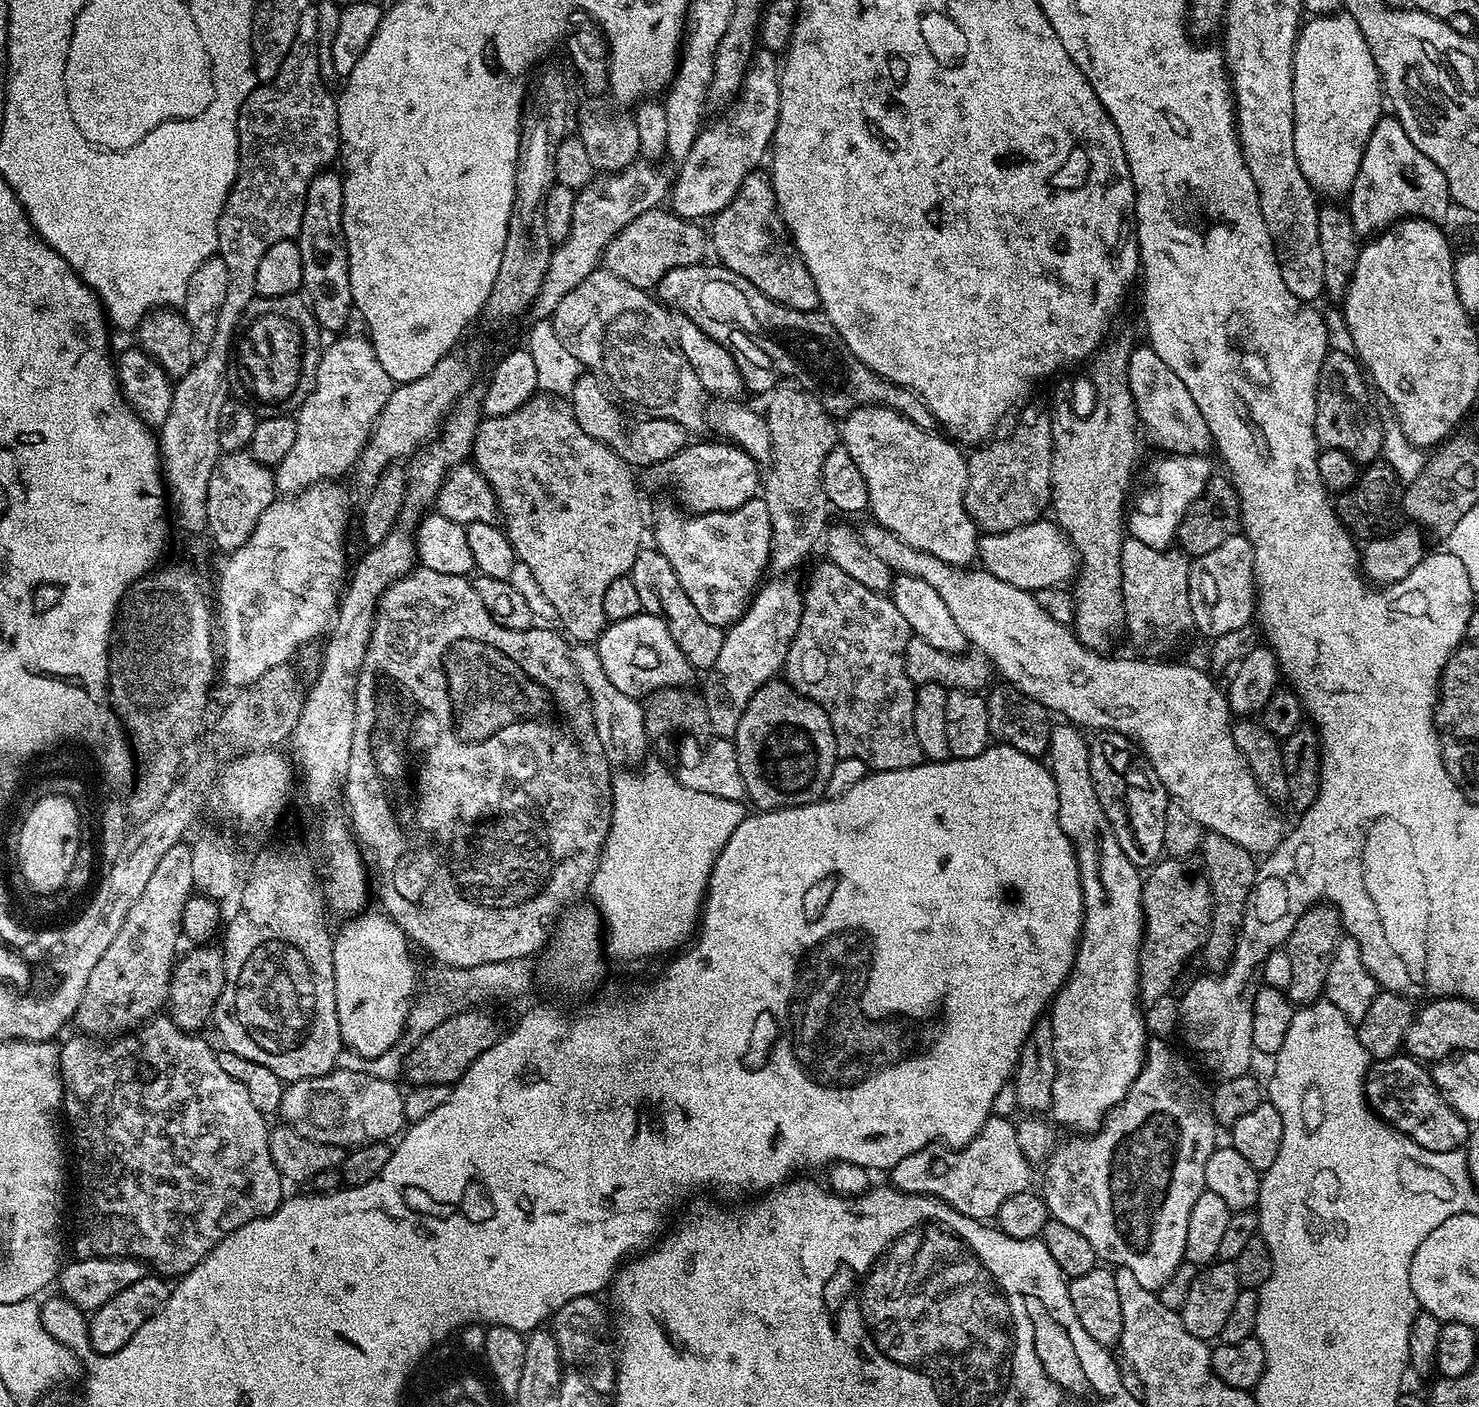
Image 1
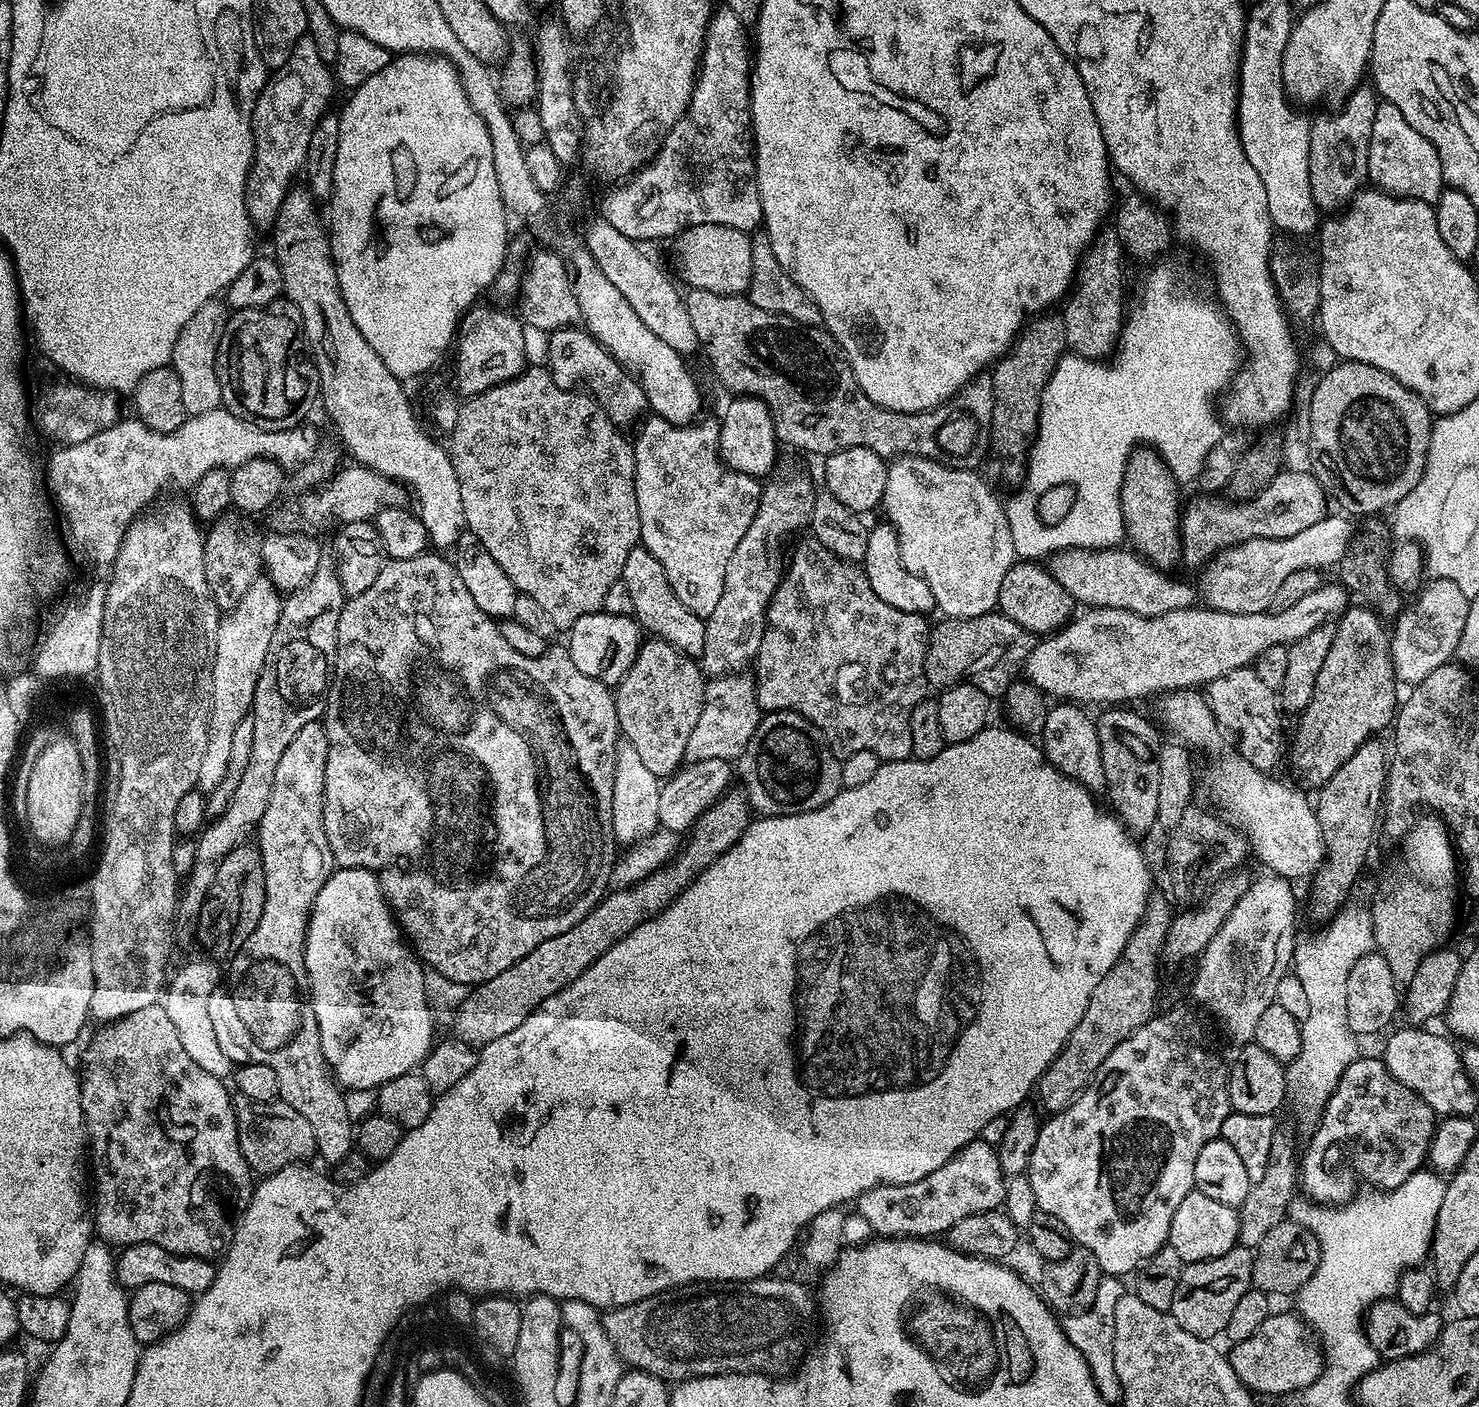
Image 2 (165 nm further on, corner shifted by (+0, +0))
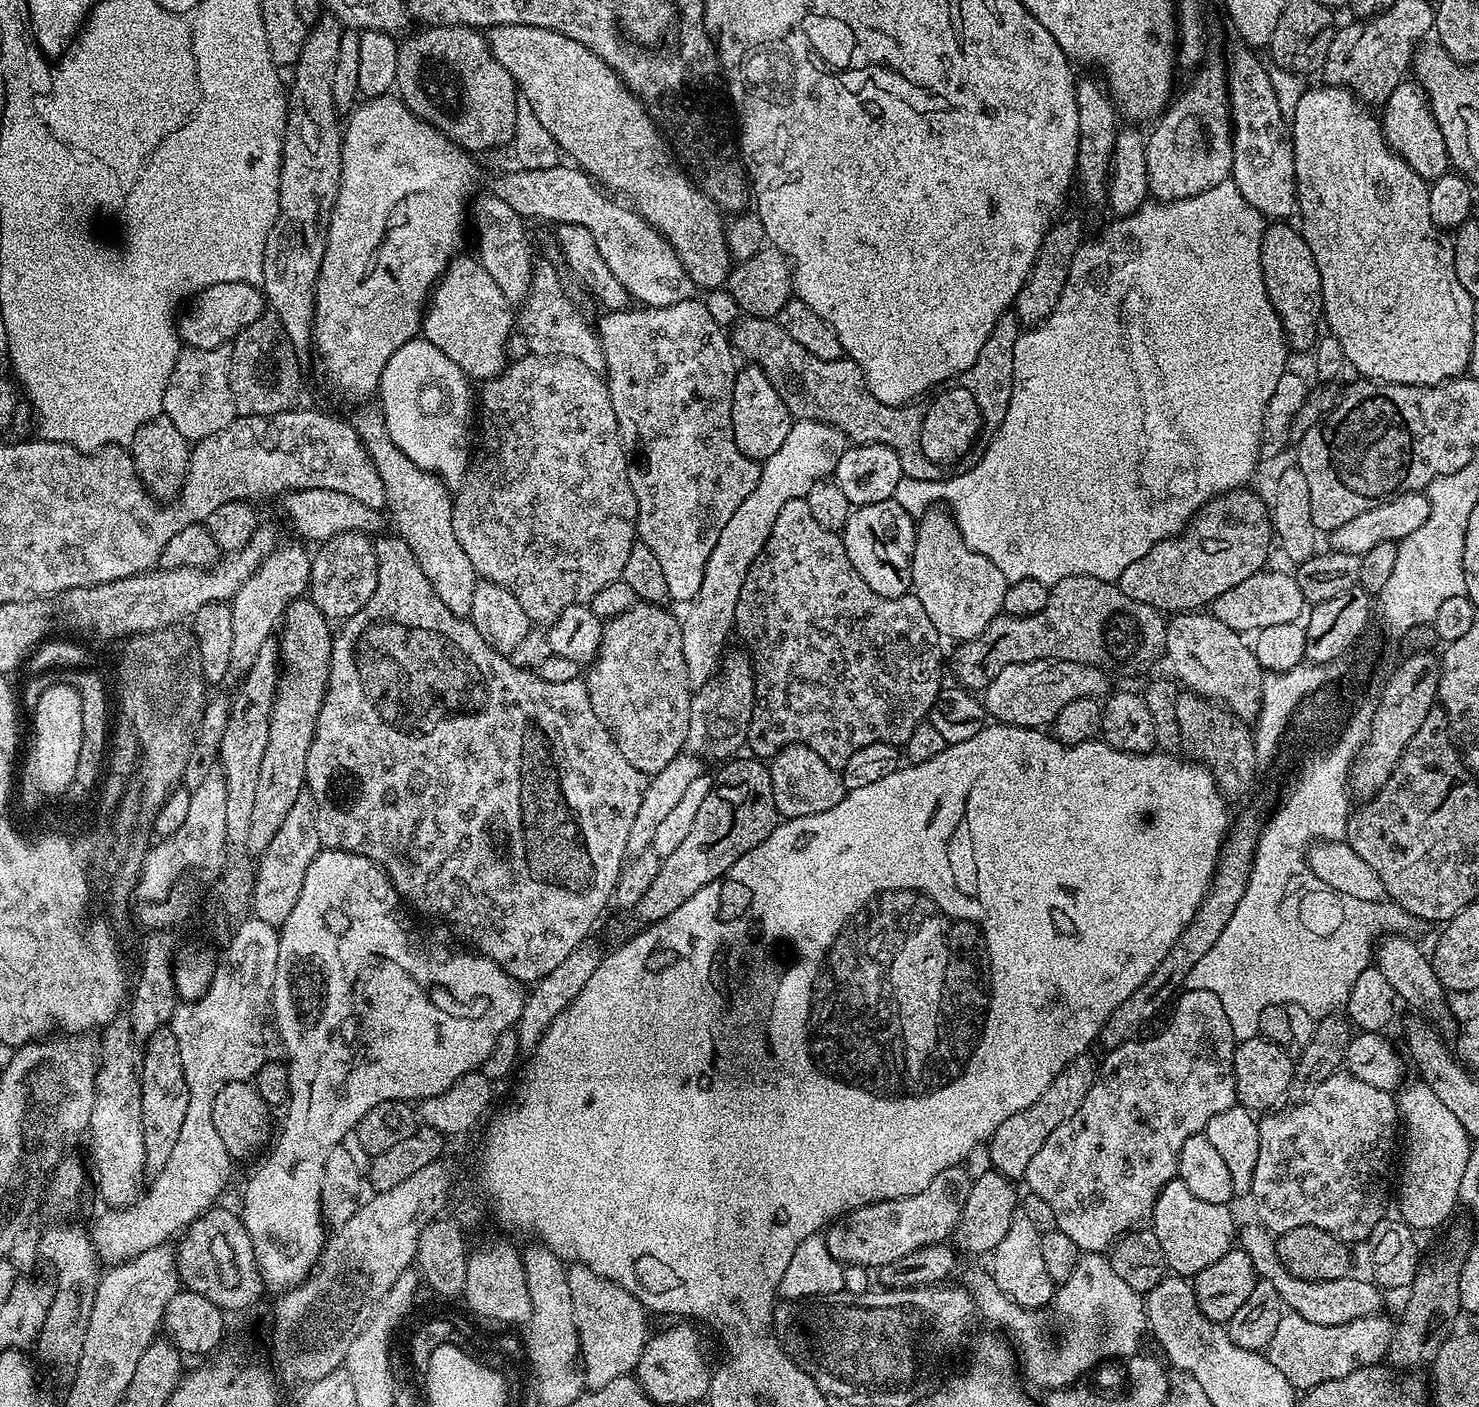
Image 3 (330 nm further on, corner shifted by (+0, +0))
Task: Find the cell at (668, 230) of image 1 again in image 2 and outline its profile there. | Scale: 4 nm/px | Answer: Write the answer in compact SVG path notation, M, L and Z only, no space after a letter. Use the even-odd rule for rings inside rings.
M703 223L681 232L675 244L680 274L687 287L710 290L723 296L743 295L751 287L753 252L747 233L721 223Z

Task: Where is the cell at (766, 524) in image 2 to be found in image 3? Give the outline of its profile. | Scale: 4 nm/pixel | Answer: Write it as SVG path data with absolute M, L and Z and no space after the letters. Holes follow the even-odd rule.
M729 651L707 682L692 692L690 722L684 742L687 751L704 762L724 762L735 757L739 753L736 751L745 747L748 738L752 707L756 701L756 678L752 674L752 662L747 651L739 651Z

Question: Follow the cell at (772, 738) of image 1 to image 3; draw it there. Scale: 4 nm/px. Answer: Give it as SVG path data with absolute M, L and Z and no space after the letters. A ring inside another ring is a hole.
M788 743L781 748L768 764L770 782L774 790L774 806L781 817L793 820L810 814L822 814L822 810L830 810L830 806L838 806L842 802L845 788L841 773L831 768L810 746Z

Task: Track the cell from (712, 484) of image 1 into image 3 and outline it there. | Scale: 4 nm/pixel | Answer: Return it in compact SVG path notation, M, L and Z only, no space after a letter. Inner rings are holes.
M749 363L737 371L733 384L733 436L738 450L752 460L763 462L782 446L786 434L790 434L790 426L794 417L786 410L786 402L774 390L774 382L766 378L766 374L757 364Z

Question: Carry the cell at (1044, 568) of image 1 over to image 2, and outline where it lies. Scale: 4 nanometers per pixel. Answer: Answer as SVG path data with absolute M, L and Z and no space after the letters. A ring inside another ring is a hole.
M1124 546L1114 548L1068 548L1047 561L1052 577L1062 582L1077 605L1088 608L1117 608L1154 618L1170 614L1170 610L1191 608L1197 603L1198 592L1184 580L1171 580L1171 575L1152 567L1135 551Z

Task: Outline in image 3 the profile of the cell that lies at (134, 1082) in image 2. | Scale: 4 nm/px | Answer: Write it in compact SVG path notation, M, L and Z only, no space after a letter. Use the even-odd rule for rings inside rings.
M161 1030L147 1037L143 1054L144 1066L140 1070L142 1134L146 1142L148 1168L159 1170L170 1158L174 1142L178 1142L178 1130L182 1130L182 1118L186 1118L188 1091L182 1070L182 1054L178 1054L178 1038L174 1038L172 1031Z

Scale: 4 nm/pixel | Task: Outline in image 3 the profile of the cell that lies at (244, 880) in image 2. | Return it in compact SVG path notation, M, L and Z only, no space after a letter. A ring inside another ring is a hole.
M311 598L293 600L284 611L284 619L278 628L280 648L280 671L273 698L272 713L269 716L269 738L262 757L261 770L258 775L258 787L255 788L254 810L251 811L248 848L259 854L266 850L270 838L278 834L286 814L290 814L294 802L298 802L298 794L305 791L306 758L310 754L312 739L316 733L318 716L324 705L324 695L328 692L330 678L330 662L332 661L333 625L314 606Z

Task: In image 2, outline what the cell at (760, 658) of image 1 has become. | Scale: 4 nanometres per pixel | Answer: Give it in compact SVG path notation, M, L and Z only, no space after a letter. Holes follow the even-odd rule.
M733 674L713 679L704 690L702 714L698 714L698 726L686 742L685 761L689 764L706 762L706 758L722 758L739 761L746 750L754 730L760 725L760 704L756 701L756 682L748 674Z

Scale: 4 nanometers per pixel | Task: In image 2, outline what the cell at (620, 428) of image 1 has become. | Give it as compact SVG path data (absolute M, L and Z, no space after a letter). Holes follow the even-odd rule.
M583 327L558 328L549 335L546 367L552 373L554 382L559 384L576 386L579 385L576 384L579 380L584 380L583 387L599 402L602 410L617 426L635 425L649 411L648 400L640 389L640 383L631 379L626 369Z

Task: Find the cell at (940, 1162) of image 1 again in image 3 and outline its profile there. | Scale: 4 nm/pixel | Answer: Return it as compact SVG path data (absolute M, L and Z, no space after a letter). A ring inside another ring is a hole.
M963 1167L947 1168L930 1182L930 1186L926 1186L926 1190L918 1190L918 1194L883 1200L845 1212L841 1219L832 1221L826 1229L830 1254L843 1265L860 1264L866 1269L878 1270L890 1262L898 1262L898 1258L906 1258L906 1254L914 1254L914 1250L922 1246L947 1241L958 1226L962 1206L966 1206L966 1194L970 1194L972 1181L973 1177L969 1176Z

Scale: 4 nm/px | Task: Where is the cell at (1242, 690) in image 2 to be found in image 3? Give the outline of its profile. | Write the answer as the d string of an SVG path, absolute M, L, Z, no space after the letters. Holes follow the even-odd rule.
M1200 610L1173 615L1164 633L1166 660L1172 663L1171 675L1187 691L1196 692L1229 708L1240 720L1255 721L1260 714L1262 686L1266 672L1253 652L1253 645L1241 633L1230 630Z

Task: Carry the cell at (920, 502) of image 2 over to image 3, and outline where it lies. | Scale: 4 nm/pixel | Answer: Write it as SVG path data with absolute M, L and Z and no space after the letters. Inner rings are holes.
M929 510L919 517L916 526L916 549L912 555L912 592L922 602L922 610L926 610L926 615L930 622L934 622L934 630L940 632L941 637L952 639L952 642L963 642L972 640L995 616L1004 612L1004 599L1009 580L1004 577L1002 570L990 562L982 554L970 550L960 533L960 527L956 525L955 519L947 511L936 512Z

